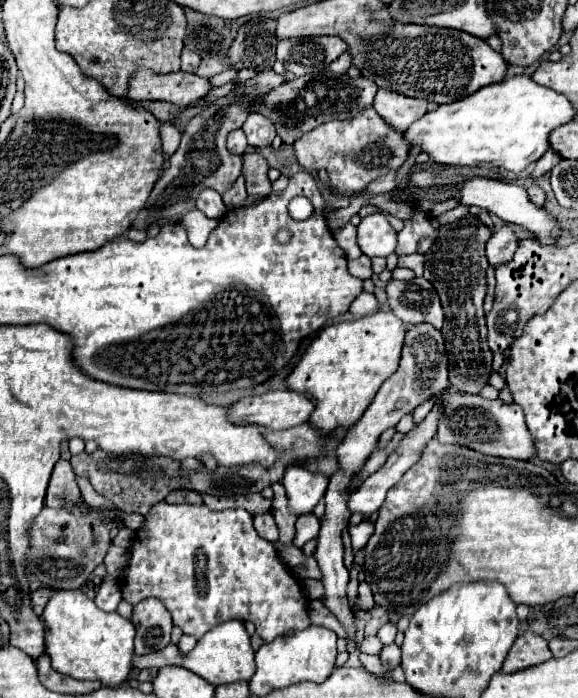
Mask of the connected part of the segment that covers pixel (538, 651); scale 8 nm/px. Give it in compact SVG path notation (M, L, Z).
M525 632L523 636L519 636L513 644L513 648L509 650L509 656L503 662L501 672L511 674L511 672L519 672L525 670L529 666L547 662L551 656L551 650L547 646L547 640L533 634L533 632Z

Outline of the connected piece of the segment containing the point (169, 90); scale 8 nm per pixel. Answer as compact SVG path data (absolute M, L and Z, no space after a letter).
M139 68L129 78L129 92L127 98L141 102L141 100L163 100L181 106L195 104L211 90L207 78L199 78L187 72L173 72L173 74L155 74L149 68Z

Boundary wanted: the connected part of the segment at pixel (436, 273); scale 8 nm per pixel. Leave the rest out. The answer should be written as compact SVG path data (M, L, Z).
M467 214L457 224L439 228L437 242L425 256L423 276L435 286L445 312L441 334L445 338L445 350L449 356L449 382L453 388L467 394L477 394L489 380L487 372L491 372L493 352L487 346L487 326L483 312L483 300L487 294L485 270L489 266L485 258L485 244L491 234L493 232L477 216Z

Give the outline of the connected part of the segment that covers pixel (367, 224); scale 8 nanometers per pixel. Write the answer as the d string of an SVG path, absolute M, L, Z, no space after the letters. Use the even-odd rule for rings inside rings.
M375 212L361 220L357 228L357 244L361 252L369 258L383 256L387 258L397 246L397 232L385 218L385 214Z

